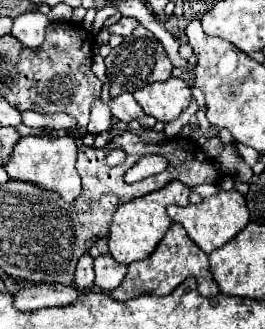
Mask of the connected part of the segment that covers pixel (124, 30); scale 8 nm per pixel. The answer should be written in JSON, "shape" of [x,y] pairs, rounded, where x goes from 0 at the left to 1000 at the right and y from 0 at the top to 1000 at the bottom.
{"shape":[[[453,55],[438,73],[423,73],[423,79],[408,79],[400,91],[415,97],[415,103],[445,103],[445,109],[483,109],[506,85],[521,79],[521,67],[506,61],[506,55]]]}

